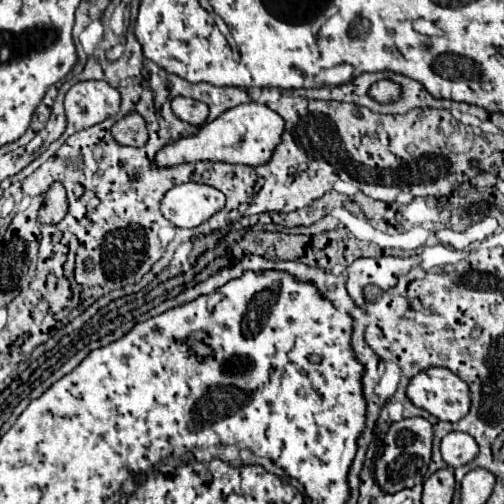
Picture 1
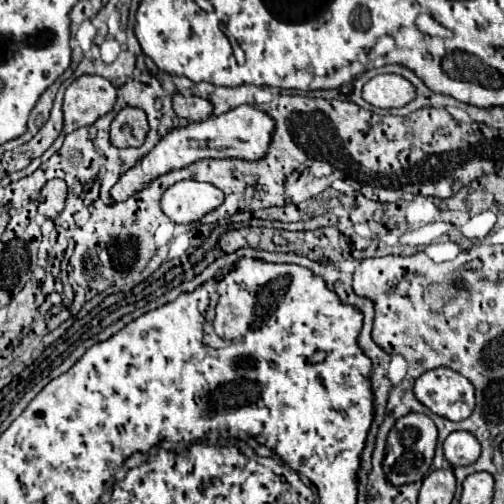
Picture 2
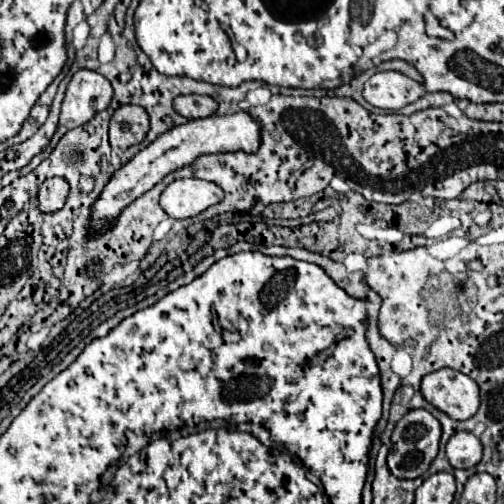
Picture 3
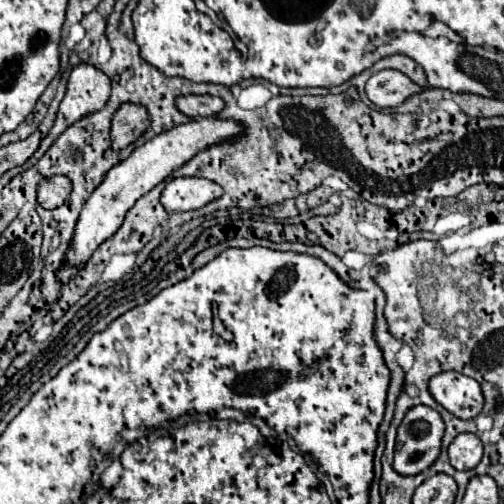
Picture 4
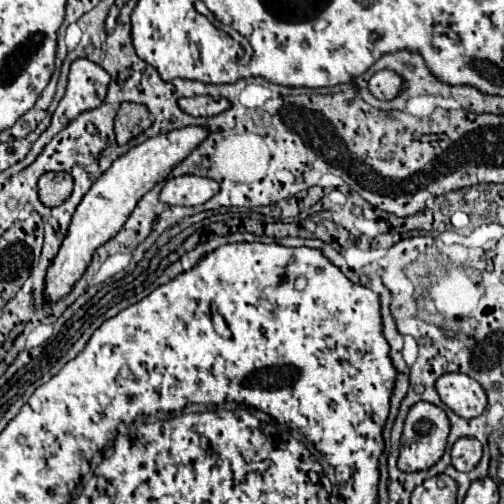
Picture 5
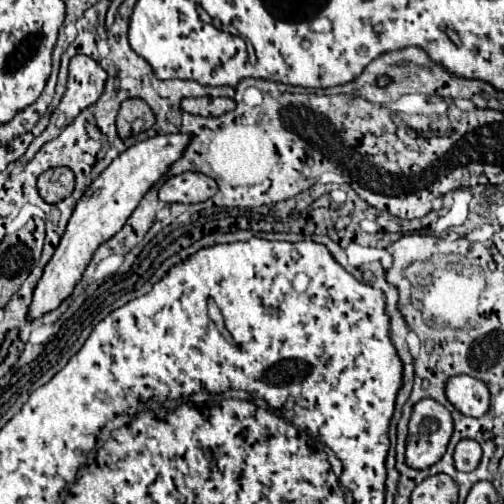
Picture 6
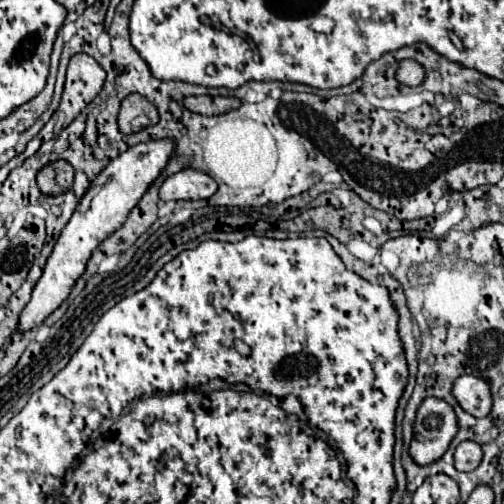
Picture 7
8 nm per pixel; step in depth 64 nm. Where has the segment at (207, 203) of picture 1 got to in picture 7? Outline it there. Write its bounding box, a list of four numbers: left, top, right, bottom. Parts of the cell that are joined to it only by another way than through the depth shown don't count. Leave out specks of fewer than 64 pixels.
[160,168,218,202]

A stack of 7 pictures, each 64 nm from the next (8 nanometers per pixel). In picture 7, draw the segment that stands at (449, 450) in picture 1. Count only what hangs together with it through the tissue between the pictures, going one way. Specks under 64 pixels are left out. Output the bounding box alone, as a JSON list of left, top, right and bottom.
[454,442,482,472]

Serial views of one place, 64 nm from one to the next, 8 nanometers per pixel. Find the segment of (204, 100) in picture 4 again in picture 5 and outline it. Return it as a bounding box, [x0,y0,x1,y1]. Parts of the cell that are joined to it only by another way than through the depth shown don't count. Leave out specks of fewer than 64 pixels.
[178,96,230,118]

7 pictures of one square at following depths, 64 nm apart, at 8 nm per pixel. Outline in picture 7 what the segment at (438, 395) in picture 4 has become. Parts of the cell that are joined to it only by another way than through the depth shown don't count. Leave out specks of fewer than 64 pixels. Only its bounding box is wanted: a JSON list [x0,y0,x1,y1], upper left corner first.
[452,376,492,418]

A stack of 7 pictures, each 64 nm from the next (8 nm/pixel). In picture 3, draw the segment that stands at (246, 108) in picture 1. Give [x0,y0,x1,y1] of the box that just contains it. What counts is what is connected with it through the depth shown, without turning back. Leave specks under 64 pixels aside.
[92,112,260,230]

